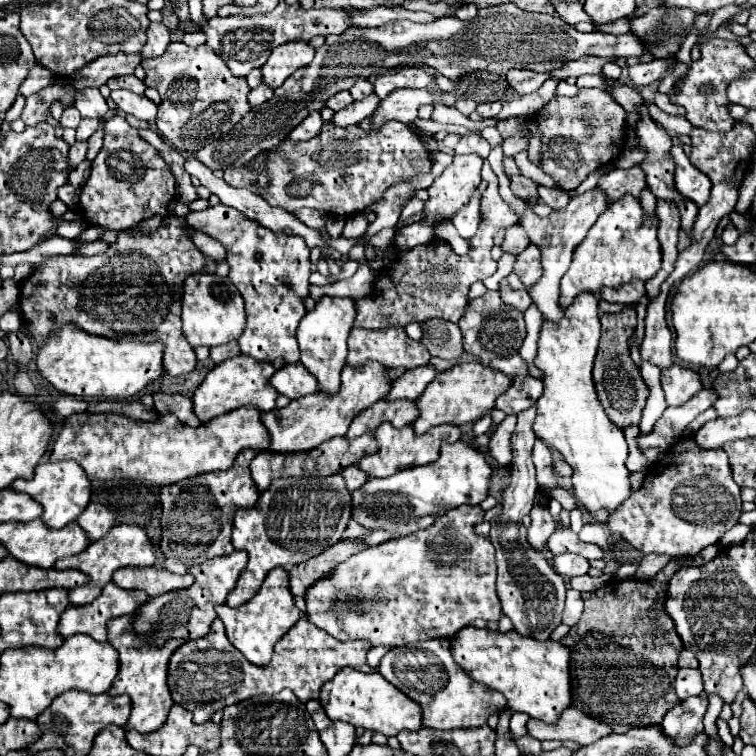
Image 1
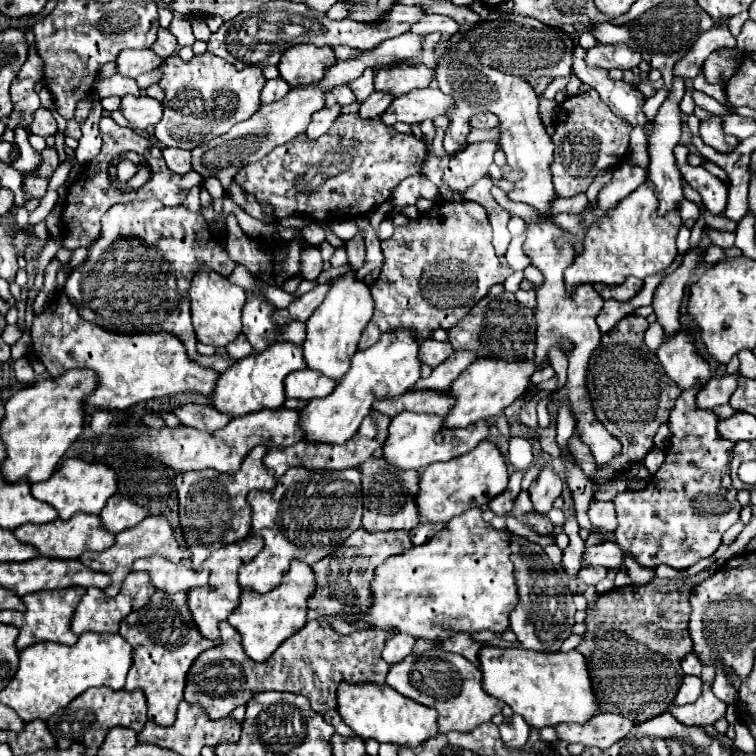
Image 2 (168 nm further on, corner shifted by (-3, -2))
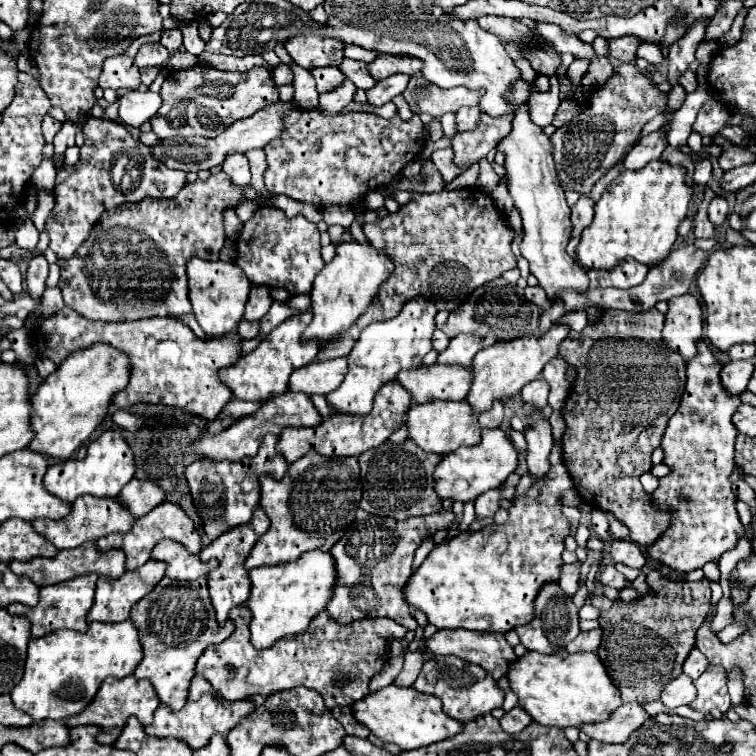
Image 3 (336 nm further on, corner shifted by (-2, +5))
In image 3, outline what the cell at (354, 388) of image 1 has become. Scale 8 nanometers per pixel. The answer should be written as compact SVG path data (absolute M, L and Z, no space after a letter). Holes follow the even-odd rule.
M423 297L411 299L403 307L403 311L389 319L389 321L377 321L371 323L367 329L361 331L355 347L347 355L349 371L345 375L345 381L339 389L331 391L327 395L327 405L333 409L333 413L347 413L353 417L363 417L371 411L373 395L389 381L395 379L395 375L403 369L417 369L423 361L423 357L433 349L431 337L435 331L435 315L437 309L431 305L431 301L423 301Z

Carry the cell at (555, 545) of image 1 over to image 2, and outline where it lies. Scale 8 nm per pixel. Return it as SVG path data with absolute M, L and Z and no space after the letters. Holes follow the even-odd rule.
M602 542L598 546L584 548L582 558L588 560L590 566L604 566L604 568L616 570L622 566L624 552L620 550L620 546L616 542Z

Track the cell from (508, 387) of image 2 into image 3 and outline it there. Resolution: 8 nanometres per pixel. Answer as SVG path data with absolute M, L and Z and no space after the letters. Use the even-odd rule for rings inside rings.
M555 325L551 331L535 337L535 335L523 335L517 337L513 341L497 341L495 345L481 349L473 363L471 363L471 373L473 373L473 381L471 381L471 389L467 395L467 403L471 405L473 413L483 413L487 409L491 409L493 401L505 401L515 397L529 381L537 379L541 369L545 367L547 361L551 361L553 357L557 357L557 349L559 343L567 337L569 329L563 325Z

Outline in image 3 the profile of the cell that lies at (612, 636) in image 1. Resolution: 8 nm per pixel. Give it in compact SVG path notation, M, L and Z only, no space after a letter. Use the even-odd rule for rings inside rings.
M651 569L647 573L649 593L625 603L615 601L613 607L599 615L599 625L603 629L601 645L597 649L613 685L621 691L621 699L649 703L661 697L663 687L683 673L683 655L665 655L667 647L685 647L685 657L695 647L695 633L709 611L709 581L701 579L697 583L681 583L667 579L661 569Z

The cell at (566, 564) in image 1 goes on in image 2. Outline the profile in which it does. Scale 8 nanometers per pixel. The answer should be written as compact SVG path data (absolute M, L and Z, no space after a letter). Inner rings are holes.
M596 566L596 568L582 568L580 570L580 574L578 574L578 578L582 580L582 582L586 582L586 584L592 584L592 586L596 586L600 580L604 580L606 578L606 568L604 566Z

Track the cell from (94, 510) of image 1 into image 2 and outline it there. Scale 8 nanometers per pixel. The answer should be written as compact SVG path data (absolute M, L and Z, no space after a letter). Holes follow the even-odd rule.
M122 494L112 496L108 500L108 504L104 506L104 510L100 512L100 518L102 518L104 526L112 534L118 534L118 532L122 532L130 526L140 524L146 516L148 516L148 510L144 506L134 504L132 500L124 498Z

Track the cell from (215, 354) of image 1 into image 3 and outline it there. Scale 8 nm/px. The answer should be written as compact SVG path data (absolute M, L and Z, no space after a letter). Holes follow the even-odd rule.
M243 319L237 327L237 333L243 337L243 339L251 339L255 337L255 333L259 333L259 321L247 321Z

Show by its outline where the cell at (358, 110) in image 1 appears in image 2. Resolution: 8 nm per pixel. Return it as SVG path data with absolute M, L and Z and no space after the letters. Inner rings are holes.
M374 92L372 96L368 96L364 102L362 102L362 108L360 108L360 116L362 118L378 118L382 116L388 106L392 104L394 96L388 94L388 92Z

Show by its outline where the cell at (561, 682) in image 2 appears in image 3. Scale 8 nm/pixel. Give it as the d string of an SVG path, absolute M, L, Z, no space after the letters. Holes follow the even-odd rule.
M527 651L517 661L509 663L505 673L511 691L519 697L519 705L533 717L533 721L549 727L577 727L581 723L605 721L623 701L619 689L611 683L597 653L559 653L543 655Z

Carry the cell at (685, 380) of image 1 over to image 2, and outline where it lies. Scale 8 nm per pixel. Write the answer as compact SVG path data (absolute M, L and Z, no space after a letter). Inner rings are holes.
M680 326L676 336L664 336L656 350L666 374L682 388L688 390L698 382L710 378L708 362L696 352L690 326Z

